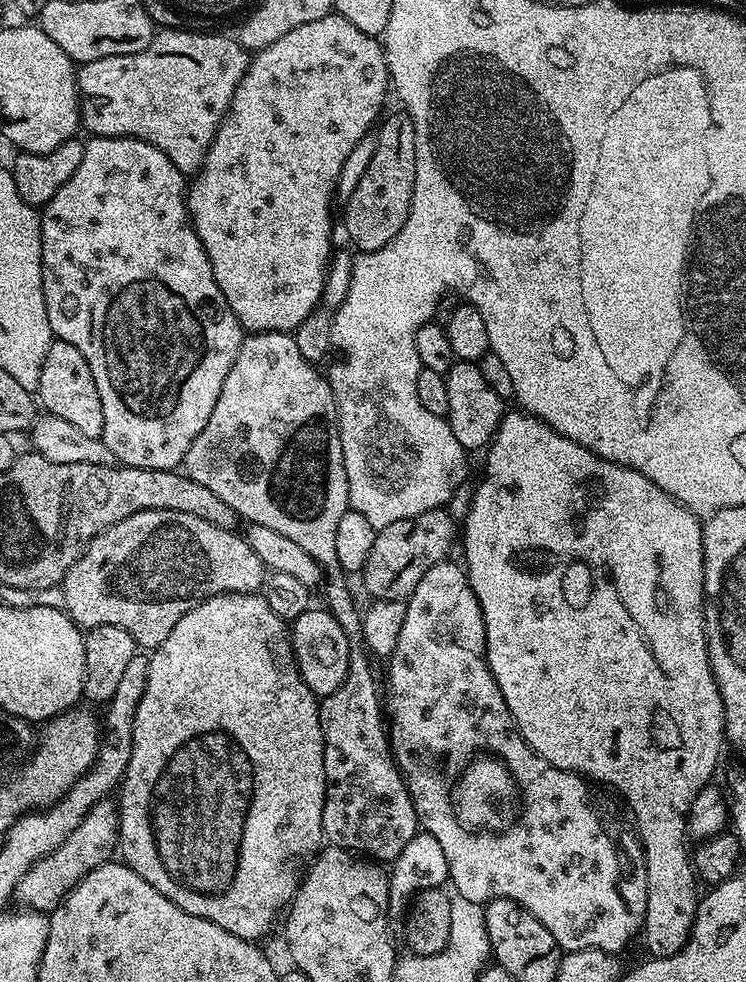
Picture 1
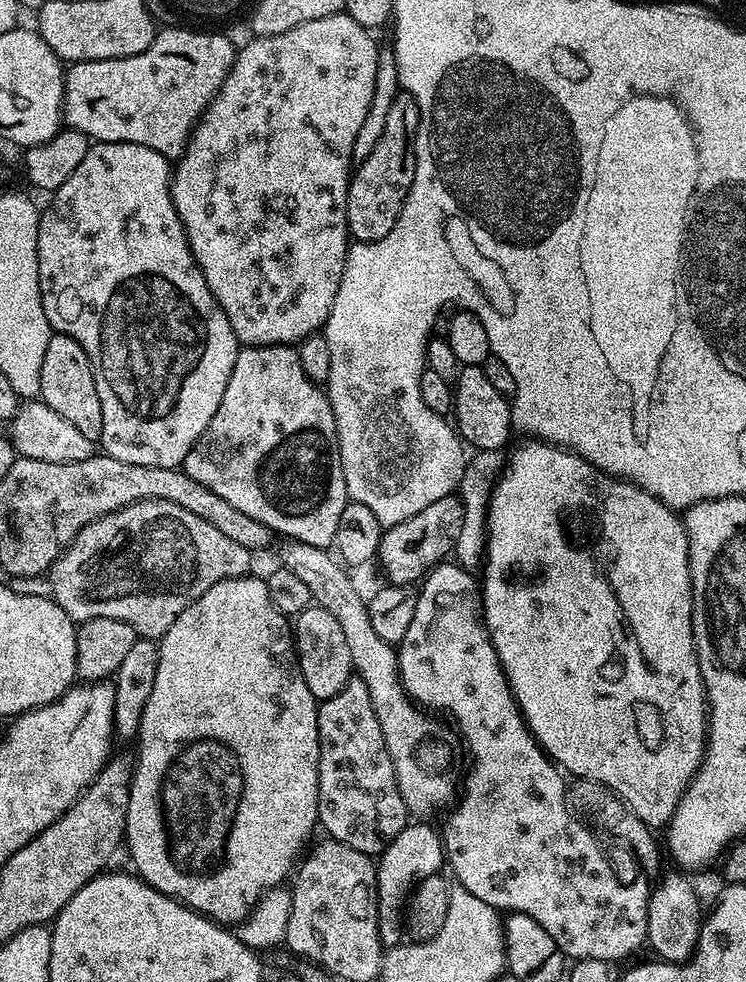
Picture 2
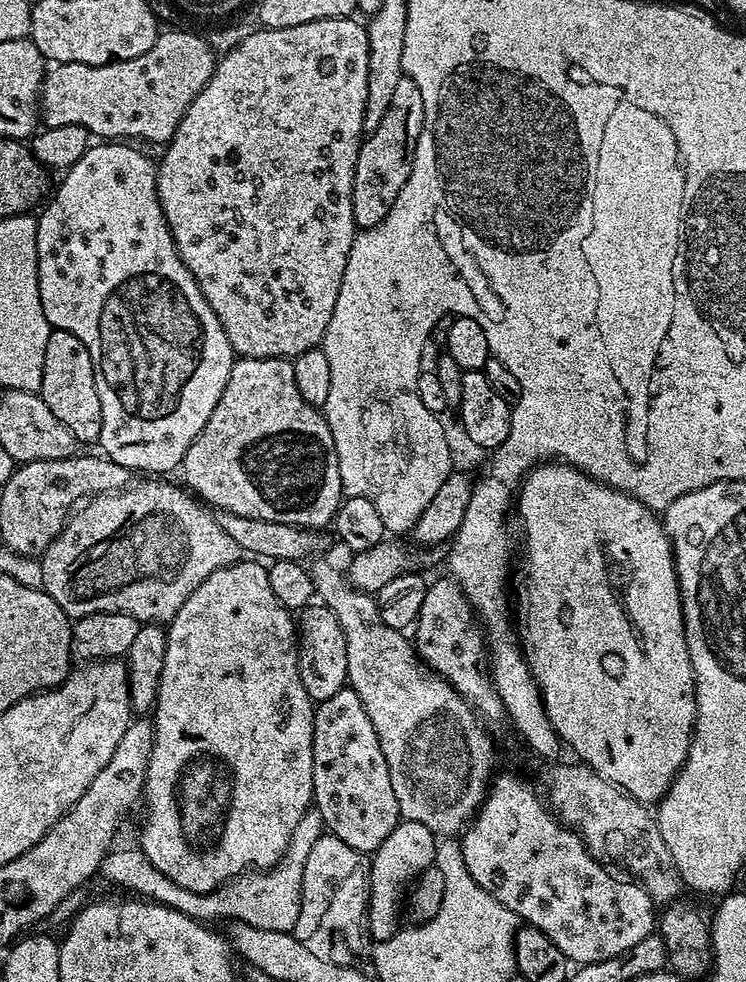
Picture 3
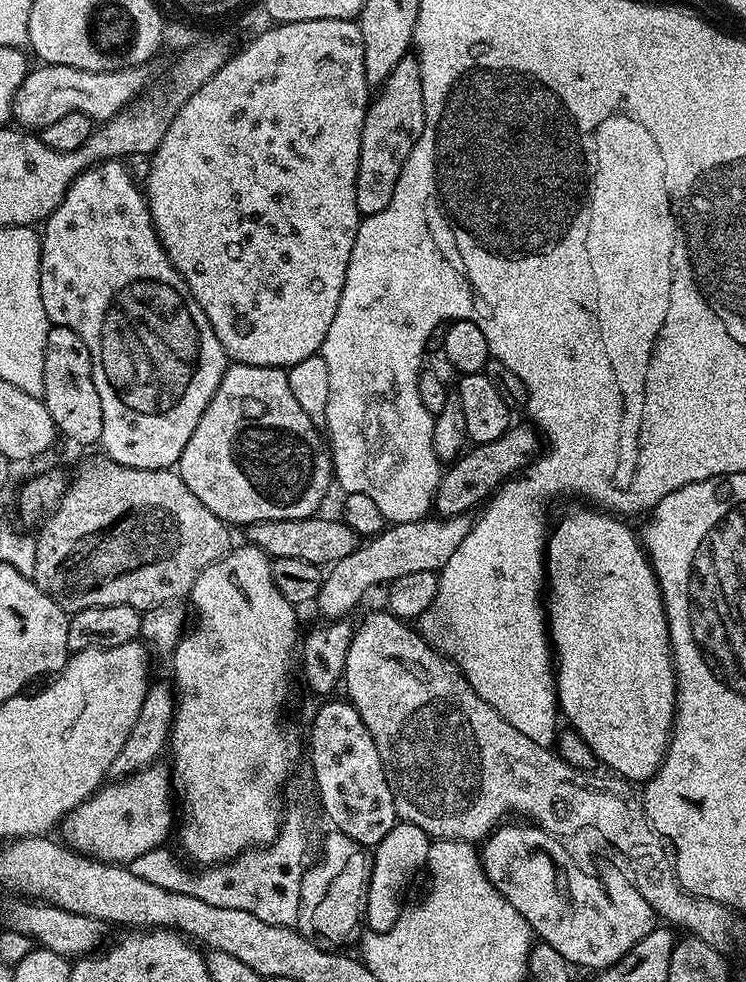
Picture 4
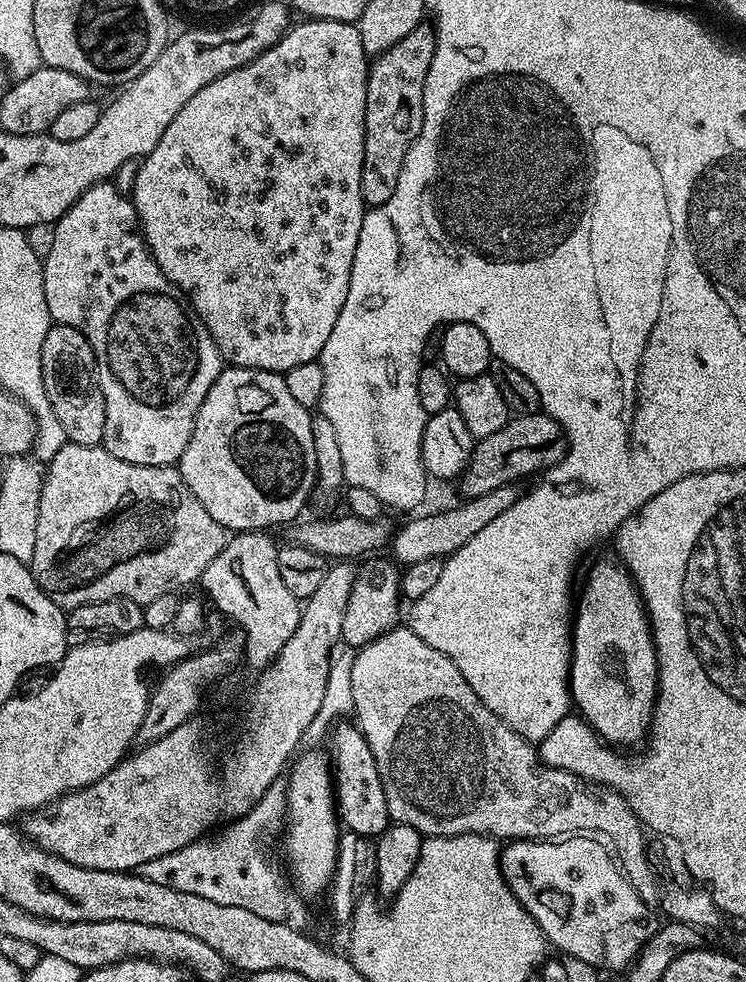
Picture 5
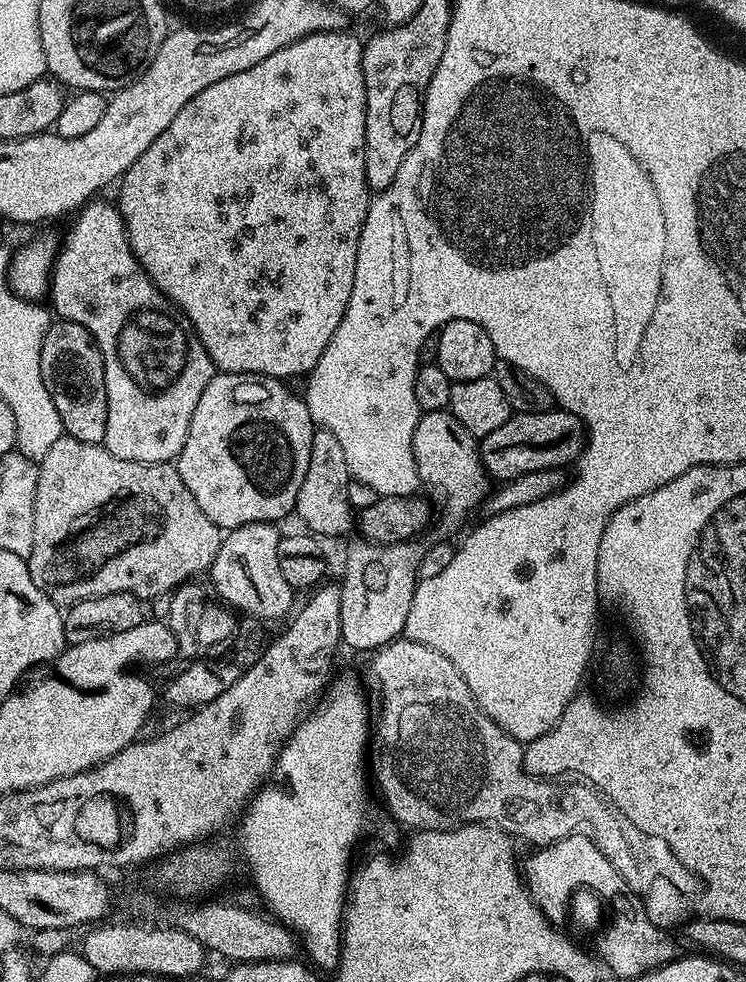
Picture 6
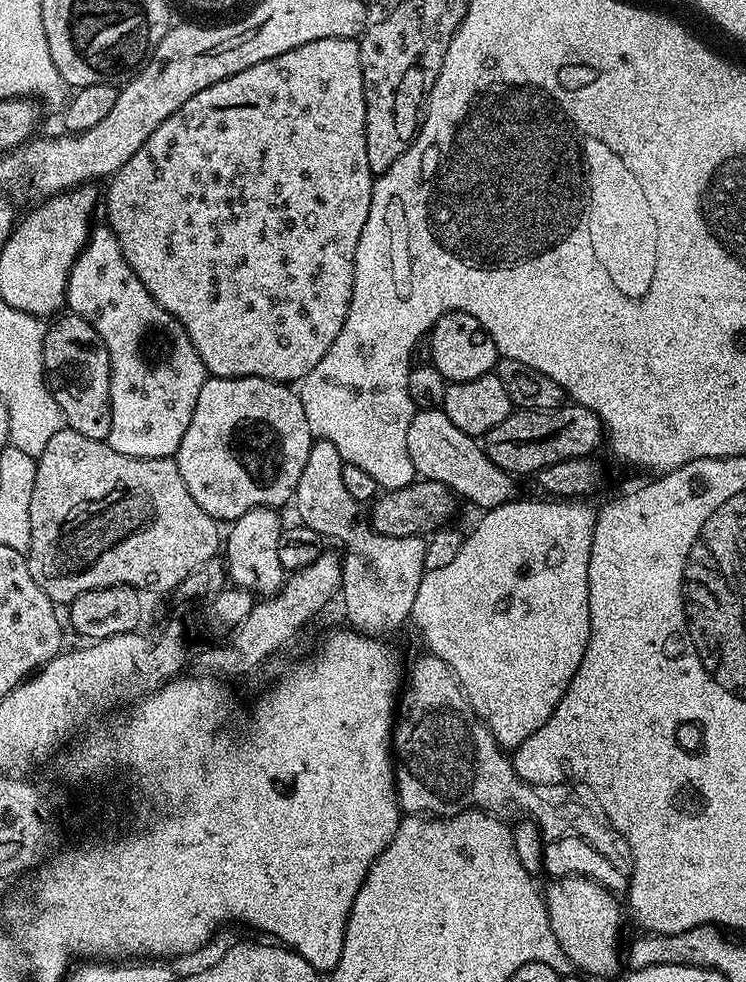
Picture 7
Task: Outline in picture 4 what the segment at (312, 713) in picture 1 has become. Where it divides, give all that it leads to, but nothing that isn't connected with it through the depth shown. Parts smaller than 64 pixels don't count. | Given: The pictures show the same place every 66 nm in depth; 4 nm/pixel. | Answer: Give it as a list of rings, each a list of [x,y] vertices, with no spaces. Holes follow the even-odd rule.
[[[245,543],[244,548],[233,547],[221,560],[215,560],[194,582],[190,593],[192,608],[200,619],[196,624],[187,629],[184,635],[175,641],[176,649],[172,652],[172,677],[174,685],[174,715],[170,729],[170,752],[172,748],[172,764],[170,763],[170,775],[172,777],[172,790],[175,799],[184,807],[184,825],[179,825],[180,848],[193,860],[196,866],[213,866],[233,860],[245,849],[253,849],[255,846],[270,845],[279,834],[282,817],[282,805],[280,806],[280,787],[288,780],[296,759],[302,752],[302,736],[299,736],[286,721],[280,720],[284,716],[284,703],[288,700],[288,671],[292,668],[292,651],[297,651],[298,636],[296,640],[296,612],[297,609],[274,586],[272,577],[272,560],[262,550],[258,550],[253,544]]]

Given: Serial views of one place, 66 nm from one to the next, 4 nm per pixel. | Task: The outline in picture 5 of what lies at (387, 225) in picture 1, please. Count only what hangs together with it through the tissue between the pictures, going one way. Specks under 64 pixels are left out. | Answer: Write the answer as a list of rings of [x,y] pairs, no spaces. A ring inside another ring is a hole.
[[[422,22],[402,42],[390,46],[371,61],[366,86],[366,114],[364,115],[364,161],[360,193],[365,205],[377,208],[394,194],[402,162],[410,146],[422,130],[424,117],[424,83],[436,49],[433,25]]]

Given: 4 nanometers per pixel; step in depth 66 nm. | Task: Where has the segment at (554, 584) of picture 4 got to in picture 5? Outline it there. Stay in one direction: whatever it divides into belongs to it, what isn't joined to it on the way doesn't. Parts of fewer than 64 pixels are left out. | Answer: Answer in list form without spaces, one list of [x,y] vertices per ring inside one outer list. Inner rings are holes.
[[[600,560],[588,572],[588,585],[579,589],[572,621],[572,665],[568,687],[572,689],[575,711],[599,734],[609,746],[636,744],[647,737],[652,726],[652,711],[656,708],[656,694],[660,687],[656,641],[652,639],[652,625],[648,609],[640,598],[640,589],[623,563]]]

